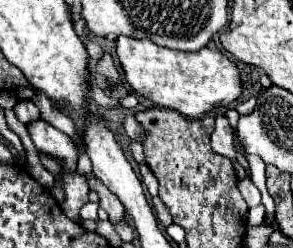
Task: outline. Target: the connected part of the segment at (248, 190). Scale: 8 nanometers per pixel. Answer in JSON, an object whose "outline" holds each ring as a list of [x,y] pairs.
{"outline":[[[241,179],[241,181],[237,183],[237,187],[239,187],[239,191],[241,191],[241,195],[243,195],[243,199],[247,201],[249,207],[261,205],[261,193],[259,193],[259,189],[253,185],[251,179]]]}

